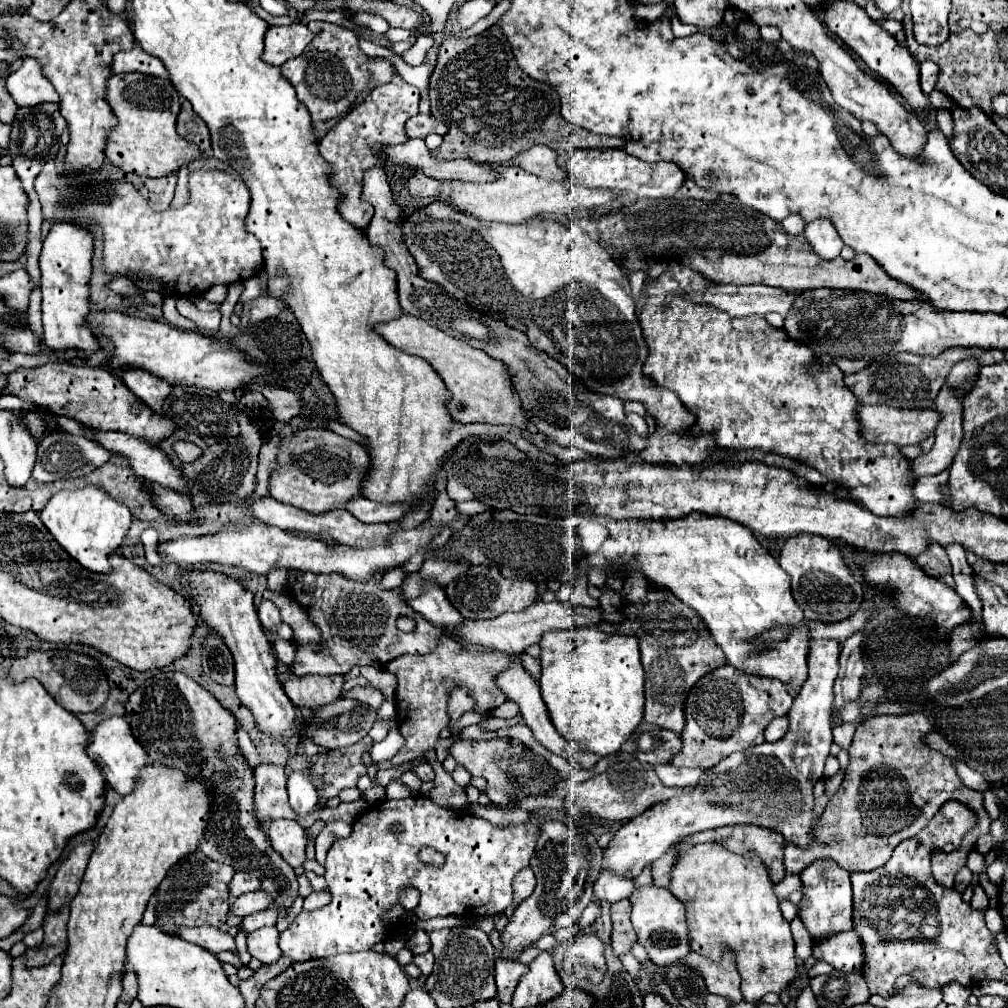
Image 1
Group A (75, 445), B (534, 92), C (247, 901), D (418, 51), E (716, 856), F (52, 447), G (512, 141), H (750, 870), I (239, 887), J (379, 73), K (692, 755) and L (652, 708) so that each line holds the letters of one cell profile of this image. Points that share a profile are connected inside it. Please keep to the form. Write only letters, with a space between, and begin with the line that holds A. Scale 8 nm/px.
A F
B G
C
D
E H
I
J
K
L

